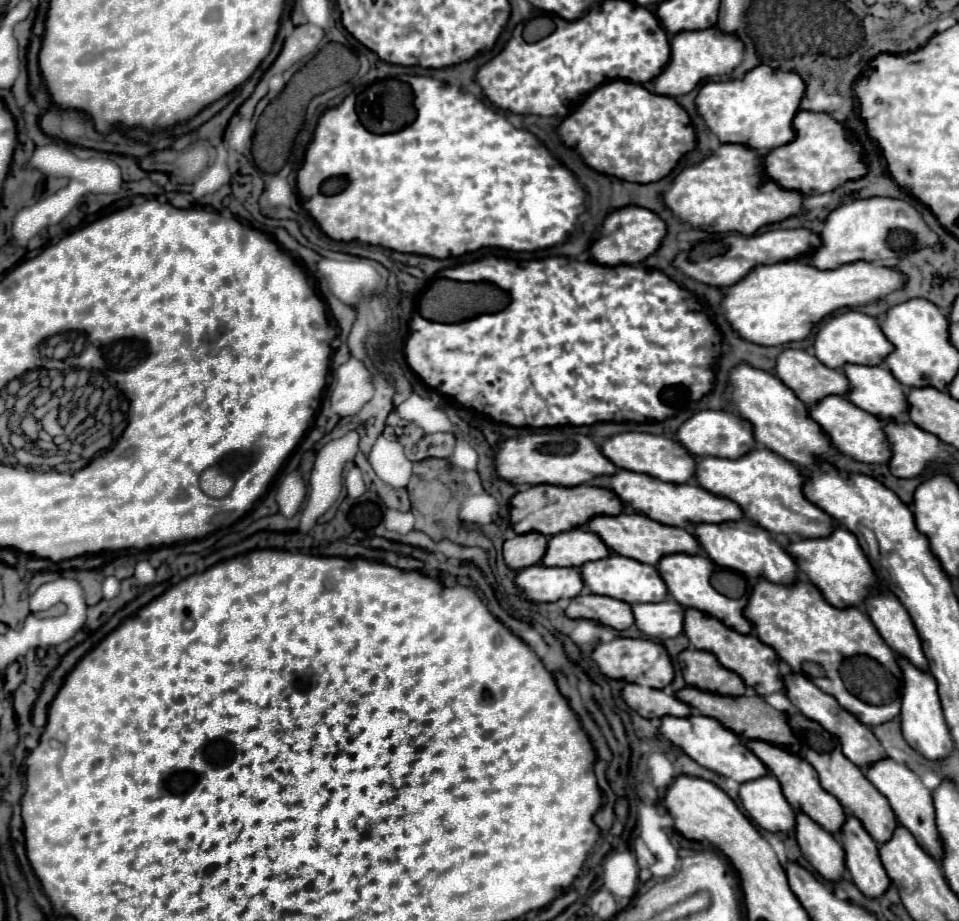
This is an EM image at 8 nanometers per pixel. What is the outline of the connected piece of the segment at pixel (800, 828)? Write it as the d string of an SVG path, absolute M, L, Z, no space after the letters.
M798 813L796 839L800 843L802 855L826 881L836 883L842 879L842 873L846 869L846 859L840 841L834 839L832 833L824 831L818 823L806 817L806 813Z

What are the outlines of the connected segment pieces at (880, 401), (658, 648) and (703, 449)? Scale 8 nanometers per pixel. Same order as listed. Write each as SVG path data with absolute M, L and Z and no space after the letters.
M846 365L842 371L852 385L848 401L852 401L856 407L884 421L900 419L908 413L904 387L894 381L894 375L884 365Z
M618 637L614 641L600 643L594 649L592 659L596 661L596 665L600 667L600 671L606 677L624 679L628 683L638 683L638 685L646 685L646 687L654 687L654 689L664 689L674 679L672 659L670 659L666 647L662 643L658 643L658 641L652 641L652 639L626 639L626 637Z
M700 411L694 417L690 417L676 433L678 441L694 455L694 457L728 457L728 459L738 459L744 457L752 447L756 445L754 441L754 431L742 417L730 413L730 411Z

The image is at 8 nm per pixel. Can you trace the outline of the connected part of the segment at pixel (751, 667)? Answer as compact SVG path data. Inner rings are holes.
M686 609L684 633L696 649L702 649L702 651L708 651L708 653L716 655L718 661L726 669L738 673L744 679L744 683L748 687L752 687L758 695L766 697L766 695L772 695L772 693L786 693L786 687L782 685L780 671L776 667L778 665L778 655L774 653L774 649L770 649L770 645L758 641L756 635L742 635L742 633L722 625L722 621L710 617L710 615L706 615L698 609Z

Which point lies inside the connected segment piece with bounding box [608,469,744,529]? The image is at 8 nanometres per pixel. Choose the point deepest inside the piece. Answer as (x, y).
(678, 505)

